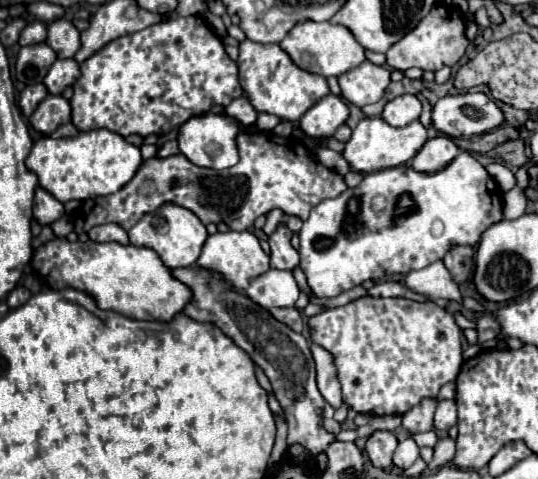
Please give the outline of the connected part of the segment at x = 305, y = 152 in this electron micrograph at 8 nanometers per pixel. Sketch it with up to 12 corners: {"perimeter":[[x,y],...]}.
{"perimeter":[[241,132],[221,172],[149,158],[75,228],[129,230],[165,202],[251,230],[347,190],[297,138]]}

